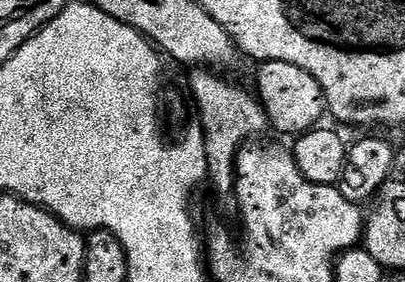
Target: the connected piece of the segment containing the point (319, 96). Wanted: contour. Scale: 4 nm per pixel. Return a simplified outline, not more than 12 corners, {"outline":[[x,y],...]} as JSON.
{"outline":[[260,62],[254,90],[268,124],[298,137],[324,122],[313,73]]}

